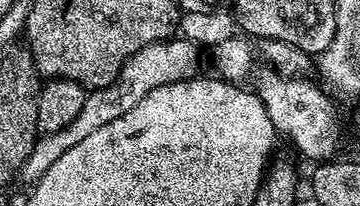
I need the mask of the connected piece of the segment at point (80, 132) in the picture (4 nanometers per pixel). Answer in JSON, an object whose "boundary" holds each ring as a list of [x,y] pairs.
{"boundary":[[[181,37],[149,43],[148,46],[139,49],[136,54],[124,61],[120,73],[108,86],[93,88],[87,94],[79,116],[70,125],[65,125],[64,129],[51,135],[43,135],[34,142],[32,153],[22,166],[20,179],[27,185],[37,183],[44,177],[44,173],[48,173],[48,169],[52,169],[52,161],[56,161],[56,157],[68,153],[72,145],[80,145],[80,141],[84,141],[88,133],[100,129],[100,125],[108,125],[108,121],[116,121],[116,117],[128,113],[128,109],[133,109],[136,101],[144,101],[144,97],[152,93],[152,89],[160,89],[160,85],[178,83],[181,79],[195,78],[199,74],[198,54],[200,54],[198,44]]]}

